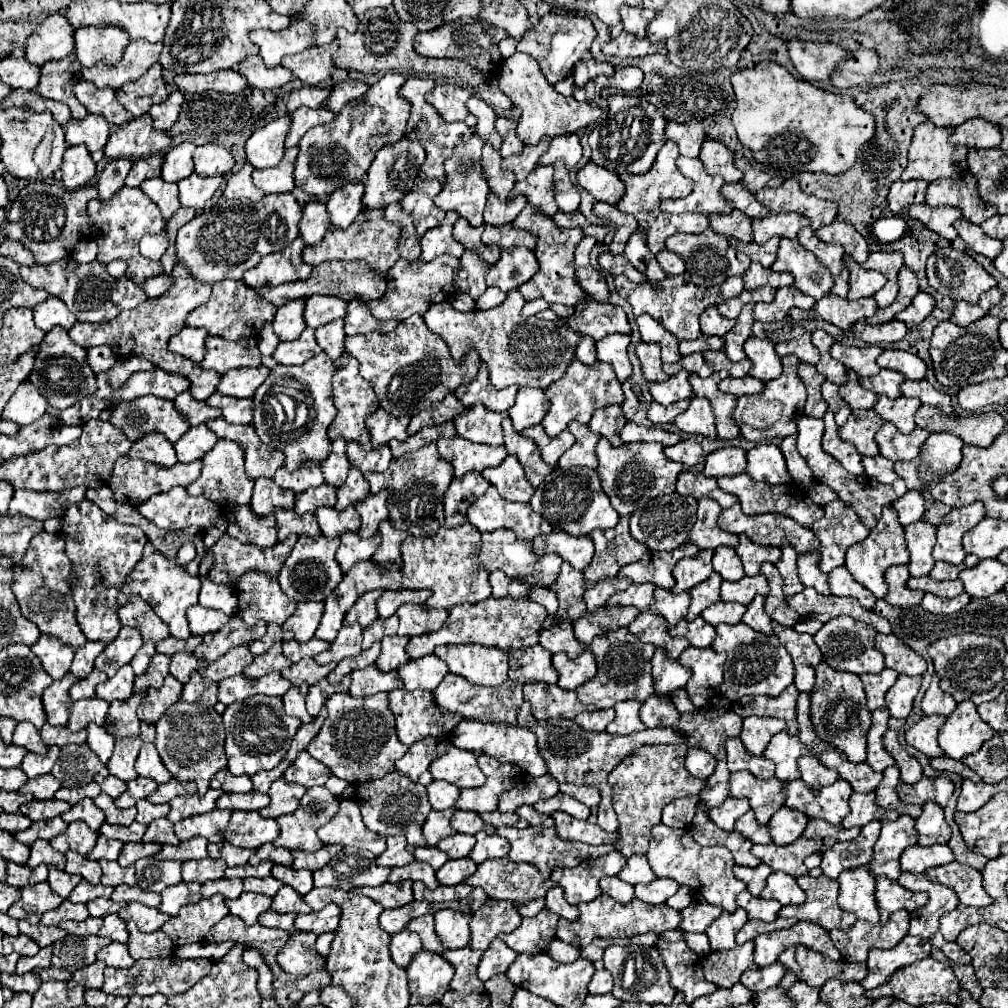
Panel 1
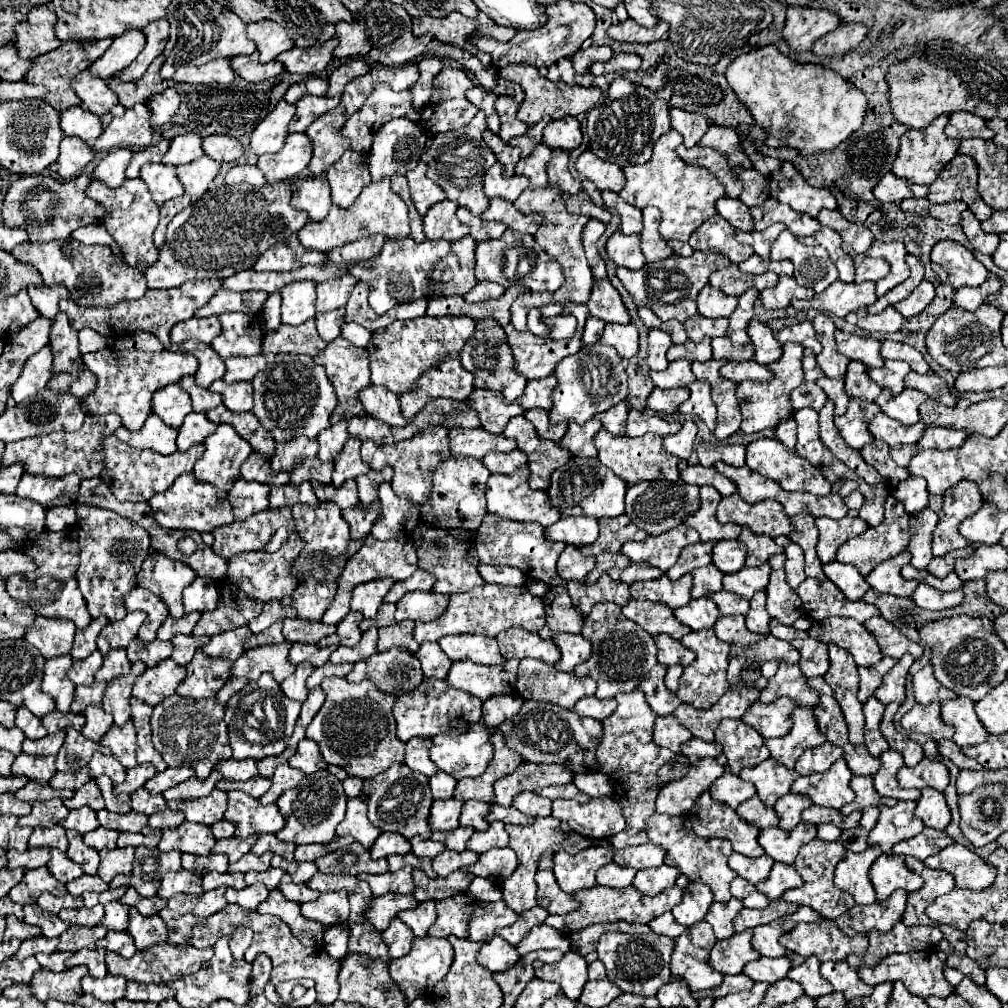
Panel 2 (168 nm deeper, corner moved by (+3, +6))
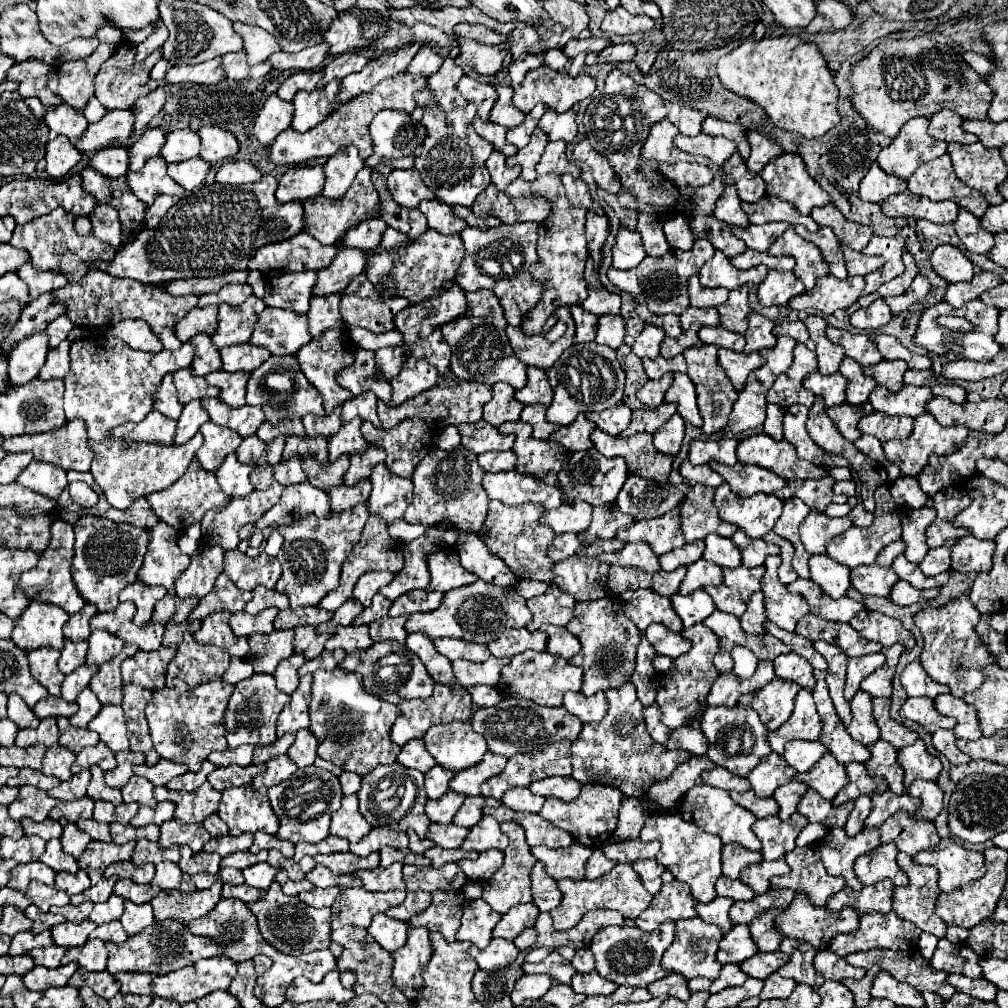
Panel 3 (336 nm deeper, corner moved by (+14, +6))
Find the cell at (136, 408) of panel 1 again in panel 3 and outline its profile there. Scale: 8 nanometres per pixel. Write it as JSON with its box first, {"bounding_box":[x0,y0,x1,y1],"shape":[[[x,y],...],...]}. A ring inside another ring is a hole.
{"bounding_box":[153,375,183,419],"shape":[[[171,375],[163,377],[161,389],[157,389],[157,401],[153,403],[153,409],[163,413],[169,419],[179,419],[183,405],[177,401],[177,393],[175,393],[175,385],[173,385]]]}

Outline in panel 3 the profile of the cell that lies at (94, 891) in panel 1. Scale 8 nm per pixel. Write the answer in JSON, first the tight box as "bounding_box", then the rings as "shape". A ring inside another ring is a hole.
{"bounding_box":[55,869,91,895],"shape":[[[83,869],[77,871],[77,875],[69,875],[69,873],[57,873],[55,877],[55,887],[65,891],[67,895],[75,895],[75,893],[83,893],[91,887],[89,877]]]}

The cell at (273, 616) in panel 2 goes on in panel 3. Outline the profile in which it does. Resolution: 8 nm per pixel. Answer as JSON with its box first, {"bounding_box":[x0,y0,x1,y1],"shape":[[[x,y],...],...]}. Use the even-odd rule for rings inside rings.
{"bounding_box":[245,587,289,615],"shape":[[[257,587],[253,591],[253,599],[245,605],[245,613],[249,615],[257,615],[269,607],[277,607],[277,609],[289,609],[289,599],[283,593],[277,593],[273,589],[265,589],[265,587]]]}

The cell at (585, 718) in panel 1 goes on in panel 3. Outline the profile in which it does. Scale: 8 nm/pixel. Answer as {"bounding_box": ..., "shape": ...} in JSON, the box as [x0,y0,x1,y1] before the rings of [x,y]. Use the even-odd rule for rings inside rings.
{"bounding_box":[563,691,607,723],"shape":[[[569,691],[569,693],[565,693],[563,707],[569,713],[573,713],[575,717],[579,717],[581,723],[597,723],[607,713],[607,699],[605,699],[603,691],[599,691],[591,697],[585,697],[583,693]]]}

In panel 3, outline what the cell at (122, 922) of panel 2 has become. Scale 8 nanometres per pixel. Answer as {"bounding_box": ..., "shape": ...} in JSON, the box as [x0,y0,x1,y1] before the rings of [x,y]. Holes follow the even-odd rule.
{"bounding_box":[89,895,123,925],"shape":[[[111,895],[105,903],[95,903],[93,905],[93,911],[91,911],[89,919],[95,925],[103,925],[103,923],[109,923],[109,921],[121,919],[121,913],[123,913],[123,899],[119,895]]]}

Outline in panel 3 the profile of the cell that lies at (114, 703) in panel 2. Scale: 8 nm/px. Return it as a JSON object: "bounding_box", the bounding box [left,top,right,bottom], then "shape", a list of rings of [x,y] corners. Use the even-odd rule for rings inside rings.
{"bounding_box":[89,645,139,705],"shape":[[[125,645],[121,655],[113,657],[111,661],[107,661],[105,665],[99,667],[99,671],[95,673],[95,677],[91,679],[91,685],[89,689],[97,695],[97,699],[103,703],[103,705],[119,705],[121,703],[121,687],[123,687],[123,681],[121,681],[121,671],[119,671],[119,665],[123,663],[123,659],[135,655],[139,649],[137,645]]]}

